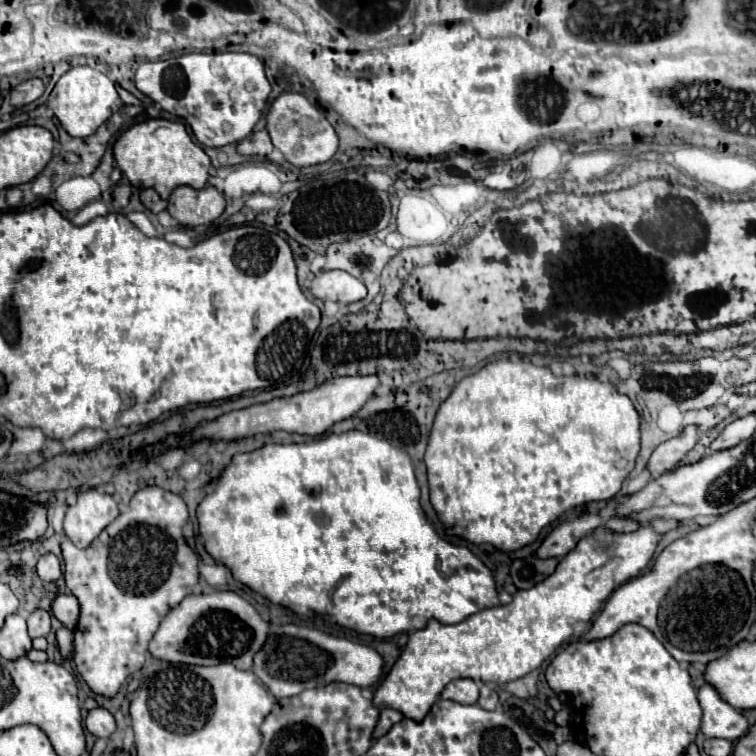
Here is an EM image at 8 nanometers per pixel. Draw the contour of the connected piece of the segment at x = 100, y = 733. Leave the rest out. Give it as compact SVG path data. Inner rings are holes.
M104 708L90 710L86 720L84 720L84 726L96 738L108 738L114 732L114 728L116 728L112 714L108 710L104 710Z

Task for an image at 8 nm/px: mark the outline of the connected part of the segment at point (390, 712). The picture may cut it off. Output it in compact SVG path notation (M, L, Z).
M382 708L380 710L380 722L378 722L378 726L376 726L376 730L374 730L374 738L378 740L378 738L382 738L396 722L400 722L404 716L402 716L402 712L398 712L398 710L394 710L394 708Z

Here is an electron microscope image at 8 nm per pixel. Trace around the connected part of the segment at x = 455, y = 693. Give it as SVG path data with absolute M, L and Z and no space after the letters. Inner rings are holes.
M458 678L458 680L452 680L444 688L442 698L454 700L454 702L460 702L460 704L476 704L478 702L478 686L470 678Z

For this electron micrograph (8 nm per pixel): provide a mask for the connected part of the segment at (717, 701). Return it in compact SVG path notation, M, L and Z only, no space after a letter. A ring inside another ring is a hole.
M704 684L698 690L698 700L704 712L700 730L706 738L738 740L748 732L748 720L744 718L744 714L722 700L712 684Z

